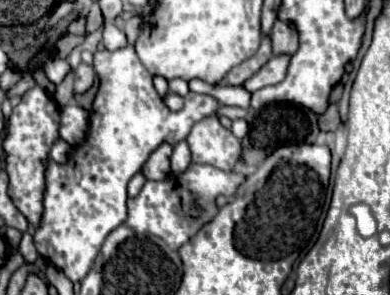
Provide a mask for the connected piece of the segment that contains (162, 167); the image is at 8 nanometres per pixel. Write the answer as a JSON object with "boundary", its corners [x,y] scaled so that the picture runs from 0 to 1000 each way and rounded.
{"boundary":[[[418,481],[403,508],[392,508],[392,522],[377,536],[377,549],[362,576],[377,610],[418,610],[438,590],[438,576],[433,576],[438,515],[444,515],[444,495],[428,481]]]}

